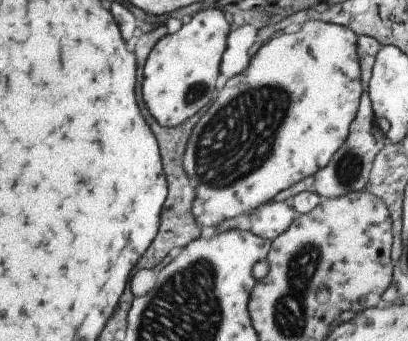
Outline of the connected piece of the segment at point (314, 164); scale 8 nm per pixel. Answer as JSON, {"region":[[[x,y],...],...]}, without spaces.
{"region":[[[307,21],[299,27],[299,31],[291,35],[273,37],[267,45],[254,51],[249,65],[241,73],[228,79],[216,92],[212,102],[200,112],[199,121],[193,126],[182,155],[183,171],[188,175],[188,179],[197,181],[197,186],[194,188],[196,196],[193,198],[190,210],[200,227],[207,227],[207,225],[215,227],[222,221],[233,219],[235,215],[255,209],[259,204],[271,200],[282,189],[301,181],[307,175],[313,175],[329,161],[333,152],[340,147],[348,134],[349,124],[357,113],[362,92],[356,39],[357,36],[347,28],[322,21]]]}

